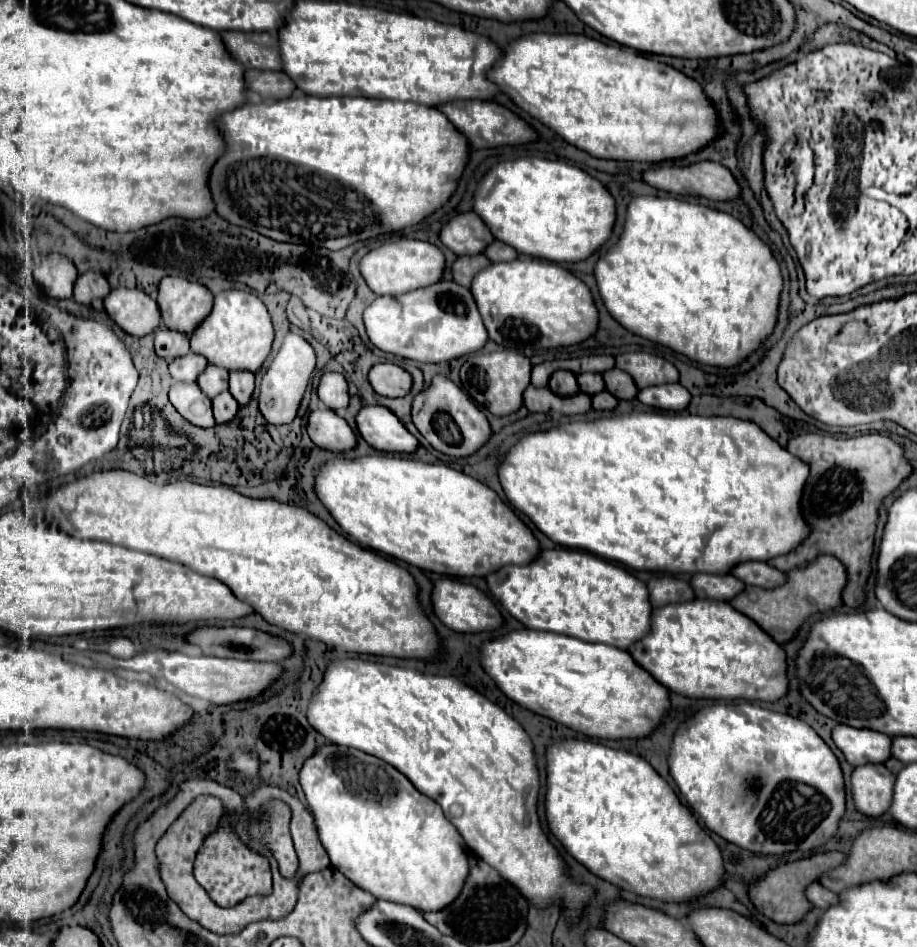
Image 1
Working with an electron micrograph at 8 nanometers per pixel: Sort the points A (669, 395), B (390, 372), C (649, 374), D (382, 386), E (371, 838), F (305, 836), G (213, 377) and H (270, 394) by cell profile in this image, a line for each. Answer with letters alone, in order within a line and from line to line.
A
B D
C
E
F
G
H

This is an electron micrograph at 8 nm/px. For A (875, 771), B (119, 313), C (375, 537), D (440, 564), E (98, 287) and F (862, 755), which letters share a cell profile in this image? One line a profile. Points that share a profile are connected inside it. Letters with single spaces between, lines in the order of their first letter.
A
B
C D
E
F

